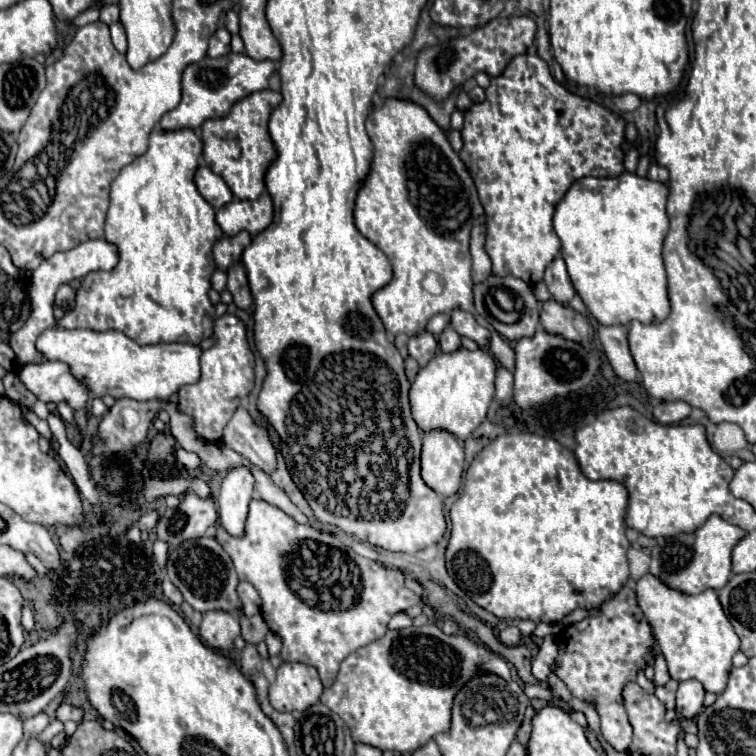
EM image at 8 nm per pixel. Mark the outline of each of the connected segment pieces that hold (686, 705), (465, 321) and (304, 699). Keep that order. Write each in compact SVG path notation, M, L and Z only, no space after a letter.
M684 680L678 686L676 692L676 714L684 718L694 718L696 714L702 712L702 702L704 702L704 686L698 680Z
M456 308L450 312L450 322L452 326L456 328L456 332L460 336L466 336L470 340L474 340L480 348L486 348L488 342L490 342L490 330L480 326L474 318L474 314L462 310L462 308Z
M282 662L274 684L270 684L270 704L280 712L304 712L320 700L322 690L316 668L300 662Z

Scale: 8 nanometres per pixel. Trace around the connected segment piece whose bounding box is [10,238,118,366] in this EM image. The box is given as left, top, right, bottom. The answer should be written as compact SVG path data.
M96 238L96 240L86 240L86 242L80 242L76 248L72 250L66 250L66 252L56 252L52 258L44 260L32 274L32 280L30 280L30 286L26 290L28 294L28 304L32 308L32 314L28 316L26 324L12 334L10 338L10 348L16 352L18 356L18 364L34 364L34 362L40 362L42 356L36 352L36 338L40 332L44 332L44 328L52 328L54 326L54 316L52 316L52 302L54 302L54 294L58 290L60 284L68 284L70 280L76 280L76 278L84 278L88 272L94 272L94 270L112 270L114 266L118 264L118 246L104 240L104 238Z

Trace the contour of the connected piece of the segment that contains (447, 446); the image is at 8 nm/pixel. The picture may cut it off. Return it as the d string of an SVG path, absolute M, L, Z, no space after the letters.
M428 430L422 436L422 480L442 496L460 488L464 446L448 430Z

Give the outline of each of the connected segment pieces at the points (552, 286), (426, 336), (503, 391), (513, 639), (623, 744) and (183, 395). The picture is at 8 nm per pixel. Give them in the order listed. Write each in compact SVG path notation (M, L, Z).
M556 256L556 258L552 260L552 264L546 268L544 282L546 282L552 298L554 298L554 300L564 300L564 304L568 304L568 302L572 300L572 296L576 294L562 256Z
M422 332L418 336L412 336L408 342L408 352L412 358L418 360L420 366L428 364L428 360L436 354L438 342L434 340L434 336L430 332Z
M498 366L496 374L496 400L500 404L508 404L512 400L512 372L504 366Z
M506 626L498 632L498 640L506 646L516 646L520 642L520 630L516 626Z
M632 582L622 586L614 598L600 604L598 612L598 616L586 616L584 620L566 626L556 636L558 656L554 660L554 672L568 686L572 696L594 704L600 716L602 736L618 752L626 752L632 740L632 726L624 708L622 690L628 682L636 680L638 672L646 668L648 656L654 648L654 632L636 604Z
M226 312L214 320L212 338L214 346L204 350L200 356L200 380L178 390L178 406L182 412L194 416L194 428L198 434L206 440L220 440L226 422L254 386L254 356L248 350L246 326L234 314Z

